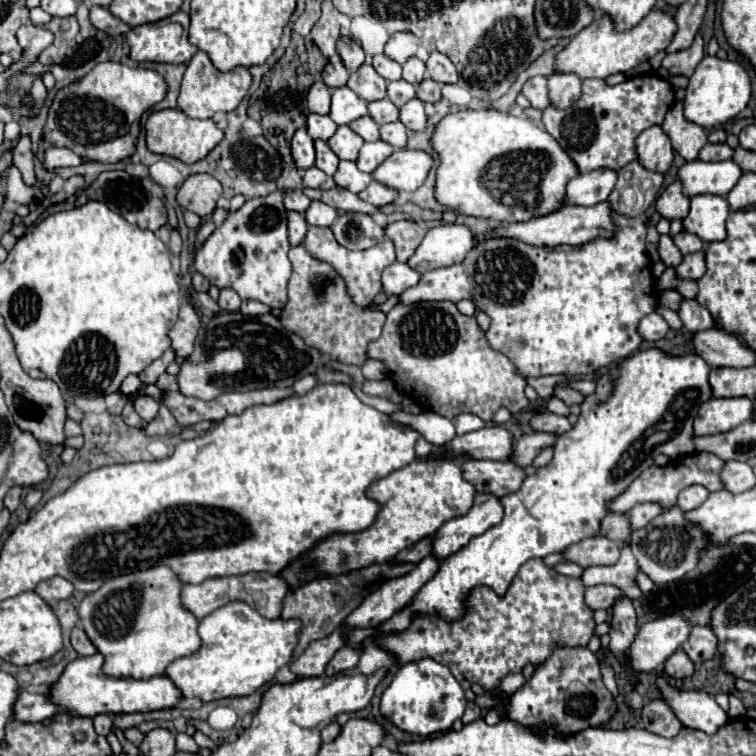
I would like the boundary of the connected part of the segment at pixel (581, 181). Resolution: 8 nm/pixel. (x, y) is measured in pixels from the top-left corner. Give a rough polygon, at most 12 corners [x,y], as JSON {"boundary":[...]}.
{"boundary":[[596,169],[568,181],[564,205],[608,199],[616,171]]}

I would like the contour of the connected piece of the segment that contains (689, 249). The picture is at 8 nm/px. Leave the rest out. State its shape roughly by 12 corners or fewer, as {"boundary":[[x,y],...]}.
{"boundary":[[686,231],[674,237],[682,255],[704,249],[696,235]]}

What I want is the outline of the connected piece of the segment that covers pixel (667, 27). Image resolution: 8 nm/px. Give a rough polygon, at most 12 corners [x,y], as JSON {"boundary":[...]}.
{"boundary":[[650,11],[616,33],[596,13],[554,59],[580,79],[626,73],[664,51],[676,23]]}

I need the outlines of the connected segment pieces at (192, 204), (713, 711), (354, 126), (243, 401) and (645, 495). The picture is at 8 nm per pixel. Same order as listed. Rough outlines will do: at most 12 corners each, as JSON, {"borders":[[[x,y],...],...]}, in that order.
{"borders":[[[190,175],[180,207],[208,219],[222,195],[212,175]],[[658,679],[686,727],[712,735],[728,715],[706,691],[680,691]],[[370,115],[352,121],[350,129],[364,141],[378,141],[380,125]],[[264,387],[222,393],[212,401],[168,393],[180,427],[222,421],[254,405],[290,397],[292,389]],[[694,453],[666,467],[652,465],[624,493],[610,513],[640,503],[674,507],[678,493],[704,485],[722,489],[724,461]]]}

